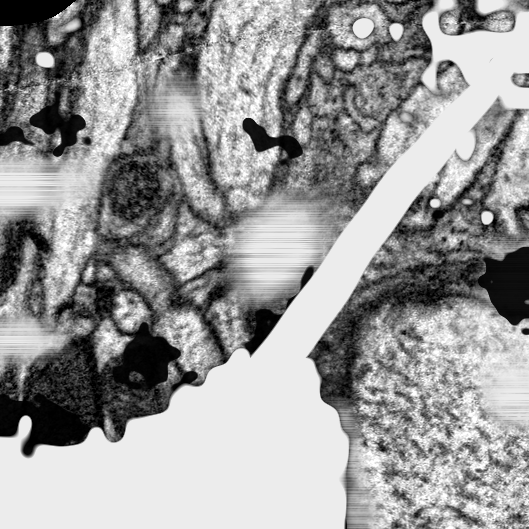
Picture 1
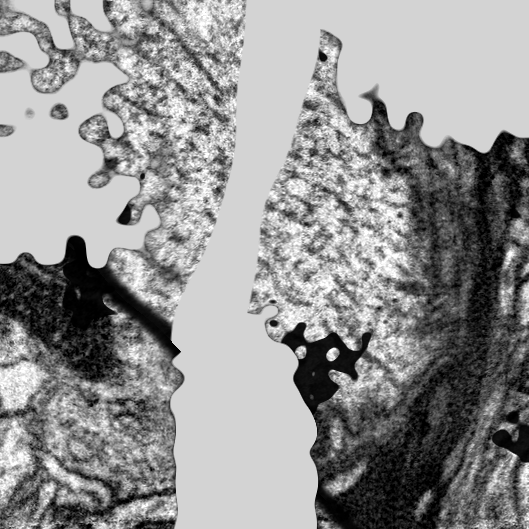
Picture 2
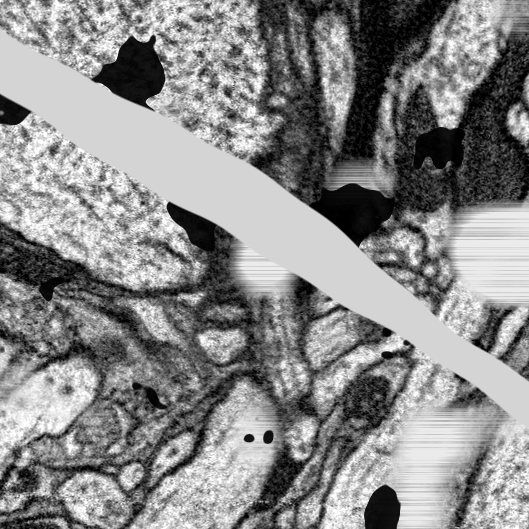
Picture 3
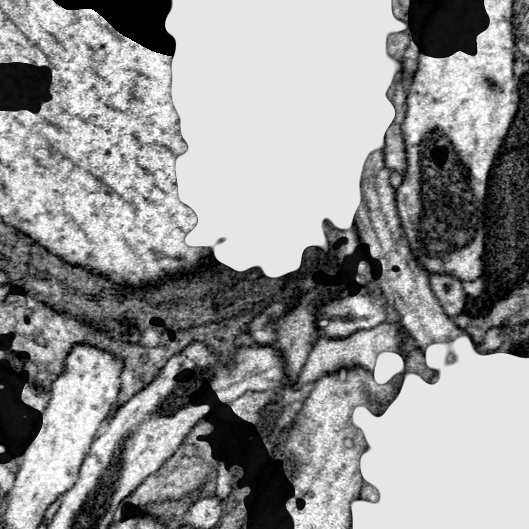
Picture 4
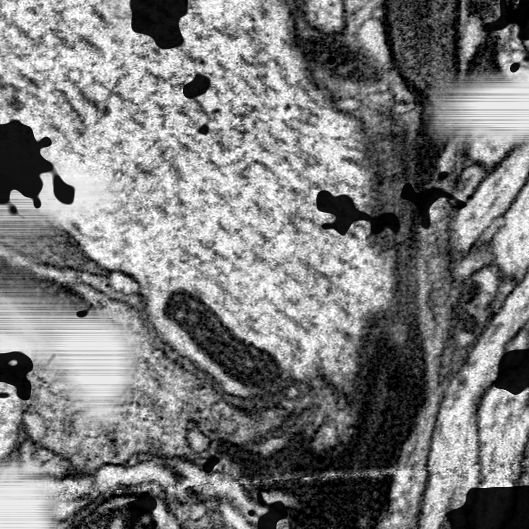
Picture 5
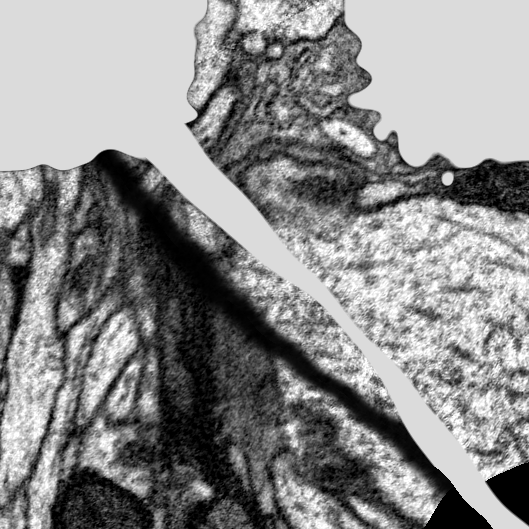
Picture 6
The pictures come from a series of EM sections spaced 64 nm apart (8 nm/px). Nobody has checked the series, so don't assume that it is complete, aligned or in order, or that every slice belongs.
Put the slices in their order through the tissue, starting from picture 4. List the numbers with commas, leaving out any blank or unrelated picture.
4, 1, 3, 6, 2, 5

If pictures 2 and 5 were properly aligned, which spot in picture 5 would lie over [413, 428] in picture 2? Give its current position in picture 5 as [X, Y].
[360, 367]

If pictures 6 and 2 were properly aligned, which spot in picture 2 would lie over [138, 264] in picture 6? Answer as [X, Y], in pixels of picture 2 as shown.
[480, 370]

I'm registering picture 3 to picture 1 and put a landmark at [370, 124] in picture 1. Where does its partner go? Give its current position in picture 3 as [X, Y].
[110, 405]

